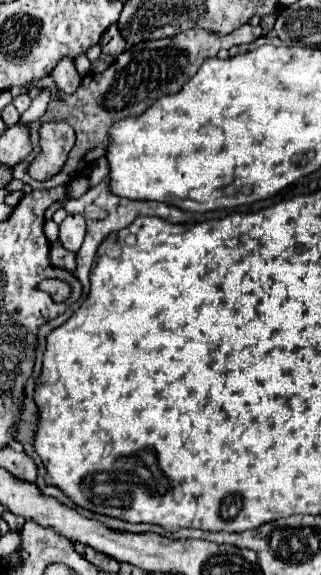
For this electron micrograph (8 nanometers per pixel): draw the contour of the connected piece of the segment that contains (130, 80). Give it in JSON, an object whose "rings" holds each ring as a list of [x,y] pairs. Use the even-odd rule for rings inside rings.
{"rings":[[[242,25],[232,35],[226,37],[214,37],[204,29],[188,29],[174,37],[134,45],[132,49],[118,55],[116,63],[112,63],[104,73],[88,73],[74,95],[66,97],[60,91],[60,99],[50,101],[48,105],[46,121],[56,121],[56,119],[68,121],[76,131],[76,145],[72,147],[72,153],[68,155],[64,169],[54,179],[32,181],[32,189],[48,189],[62,183],[70,183],[98,157],[106,155],[106,149],[110,145],[108,131],[116,121],[120,121],[122,117],[136,117],[148,109],[148,93],[150,93],[150,105],[156,101],[156,87],[158,87],[158,99],[164,95],[178,93],[180,87],[190,77],[196,75],[202,61],[216,55],[220,49],[230,49],[232,45],[242,45],[242,43],[248,45],[258,37],[262,37],[260,25],[258,27]]]}

